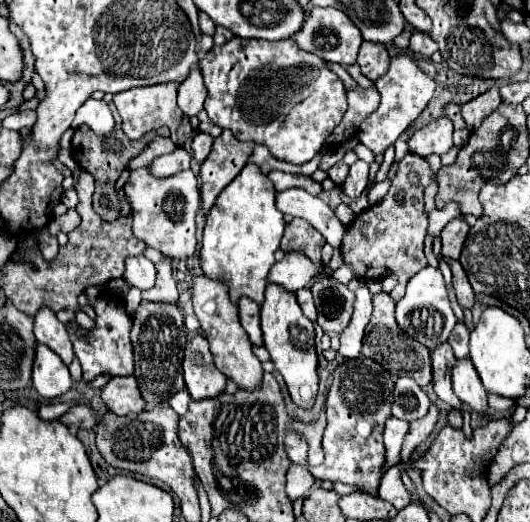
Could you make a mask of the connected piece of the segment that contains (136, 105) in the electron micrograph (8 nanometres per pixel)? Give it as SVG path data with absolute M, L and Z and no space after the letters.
M172 82L156 84L156 86L144 86L136 90L126 90L114 94L114 104L118 108L118 114L122 118L122 130L130 140L140 140L150 130L156 130L160 126L168 126L172 134L172 142L182 146L186 140L192 138L192 126L188 122L188 116L182 114L182 110L176 104L176 90L178 86Z

